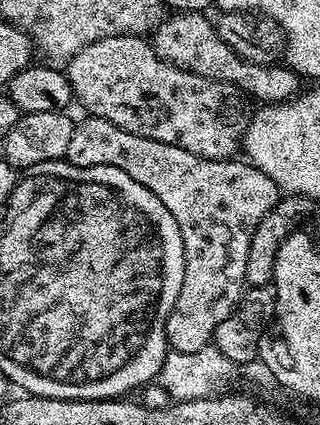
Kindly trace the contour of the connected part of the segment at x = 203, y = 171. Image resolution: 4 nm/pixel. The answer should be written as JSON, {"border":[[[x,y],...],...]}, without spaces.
{"border":[[[89,115],[83,118],[74,126],[64,160],[76,167],[120,167],[120,171],[132,175],[140,187],[148,187],[148,191],[152,191],[152,195],[156,195],[156,199],[160,199],[160,203],[172,211],[172,219],[176,219],[176,227],[180,227],[186,262],[180,295],[166,320],[166,343],[176,352],[200,351],[213,342],[216,327],[220,327],[220,323],[224,323],[224,319],[231,317],[243,304],[244,290],[247,288],[248,243],[252,243],[252,235],[260,219],[264,219],[264,215],[276,207],[280,199],[278,185],[272,183],[264,171],[245,160],[204,159],[200,155],[192,155],[192,151],[184,151],[184,147],[172,147],[172,143],[160,143],[156,139],[124,131],[124,127],[116,127],[116,123],[108,119]]]}

